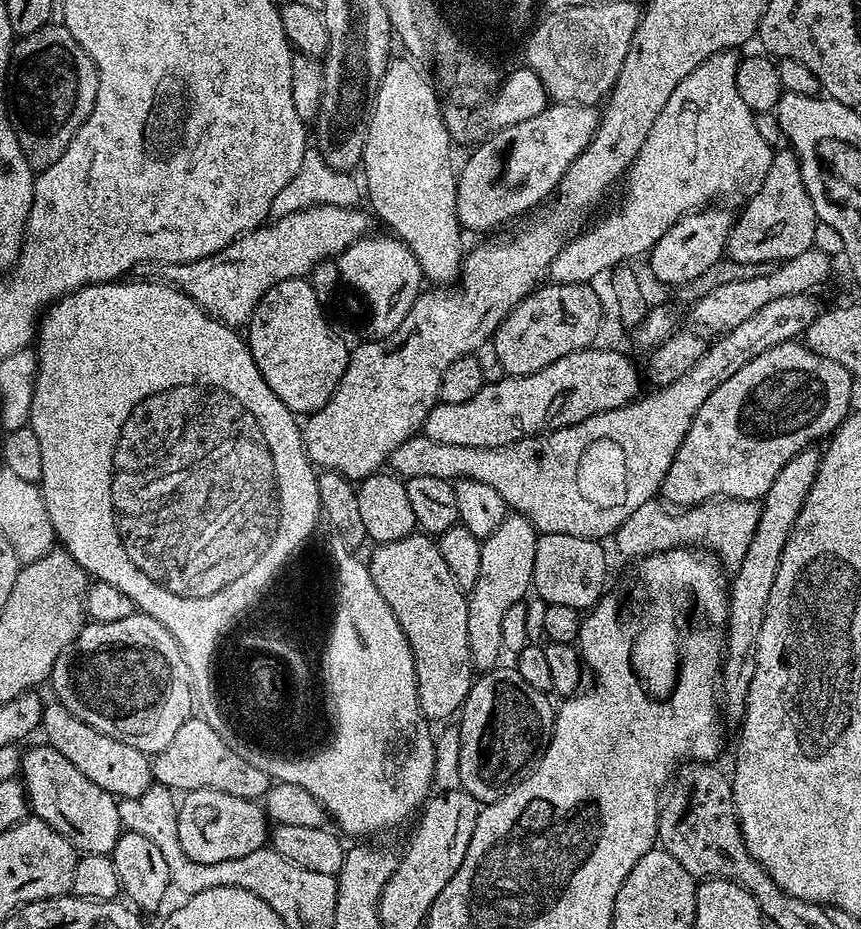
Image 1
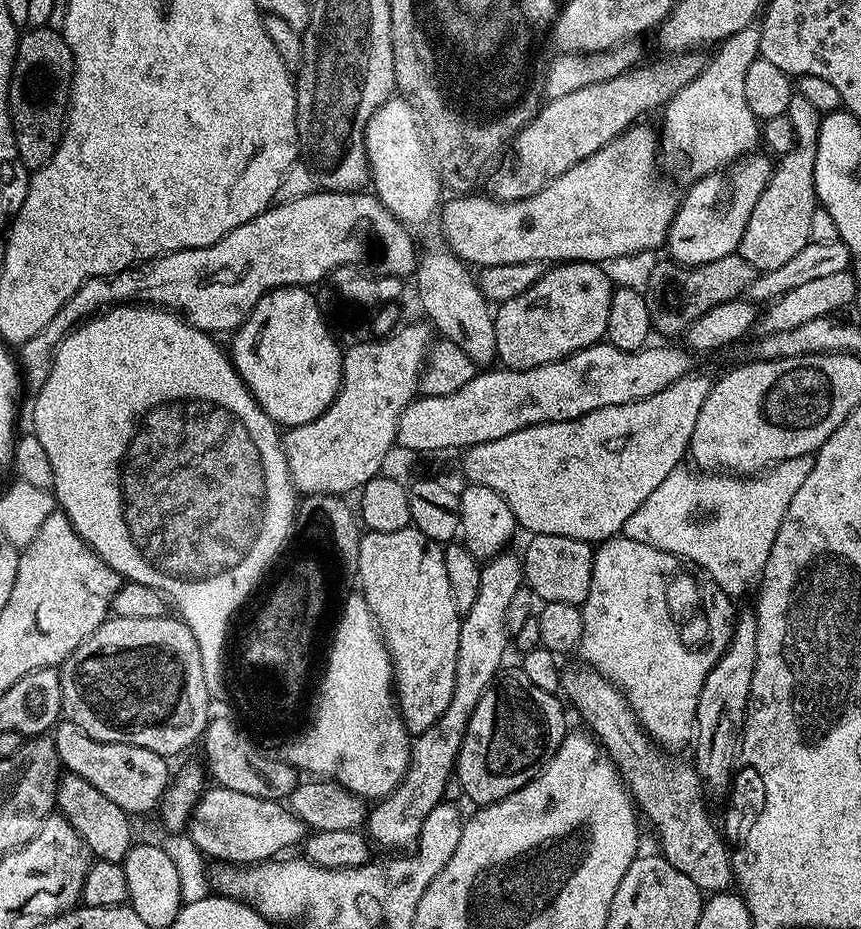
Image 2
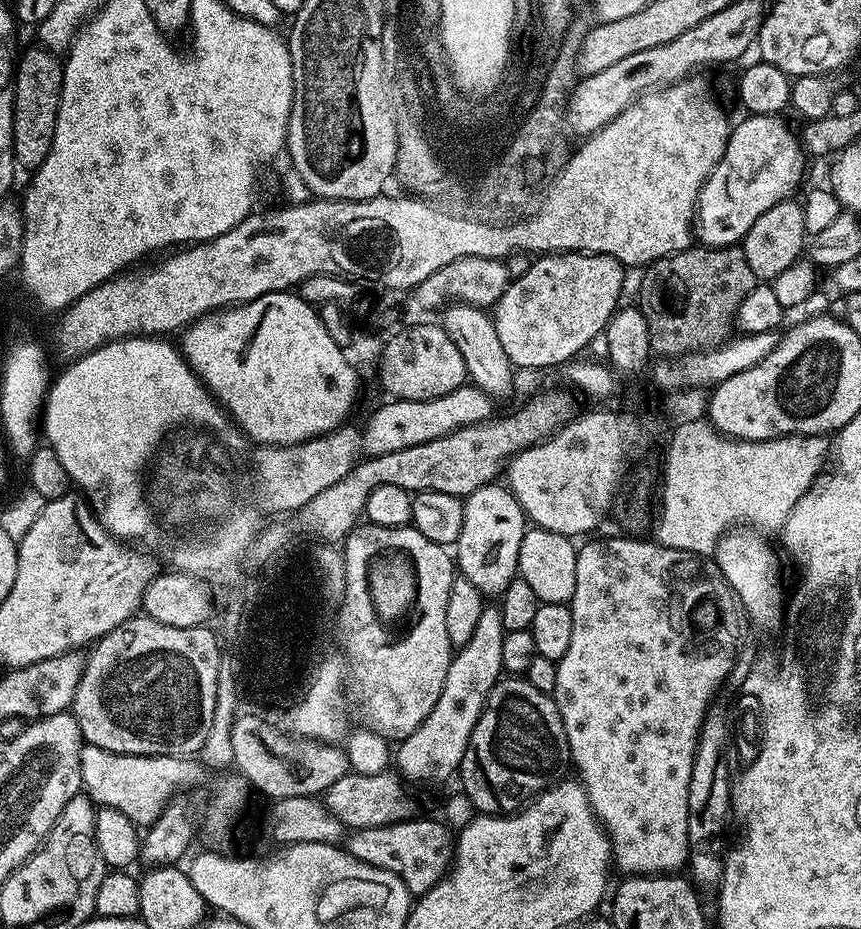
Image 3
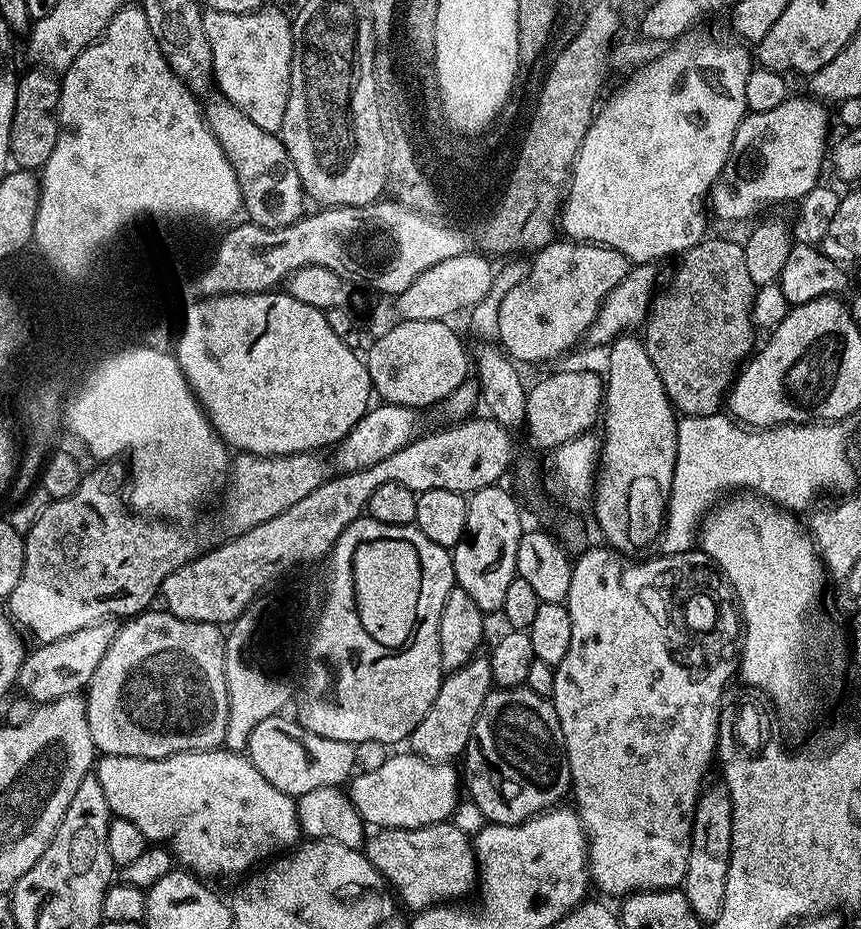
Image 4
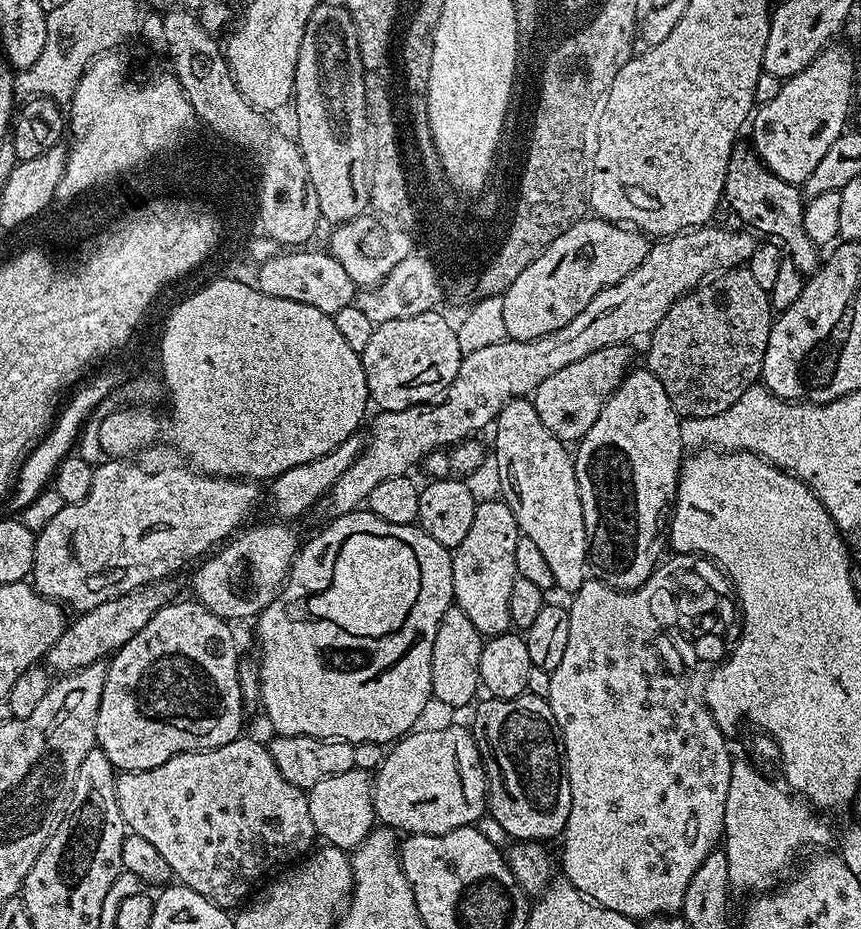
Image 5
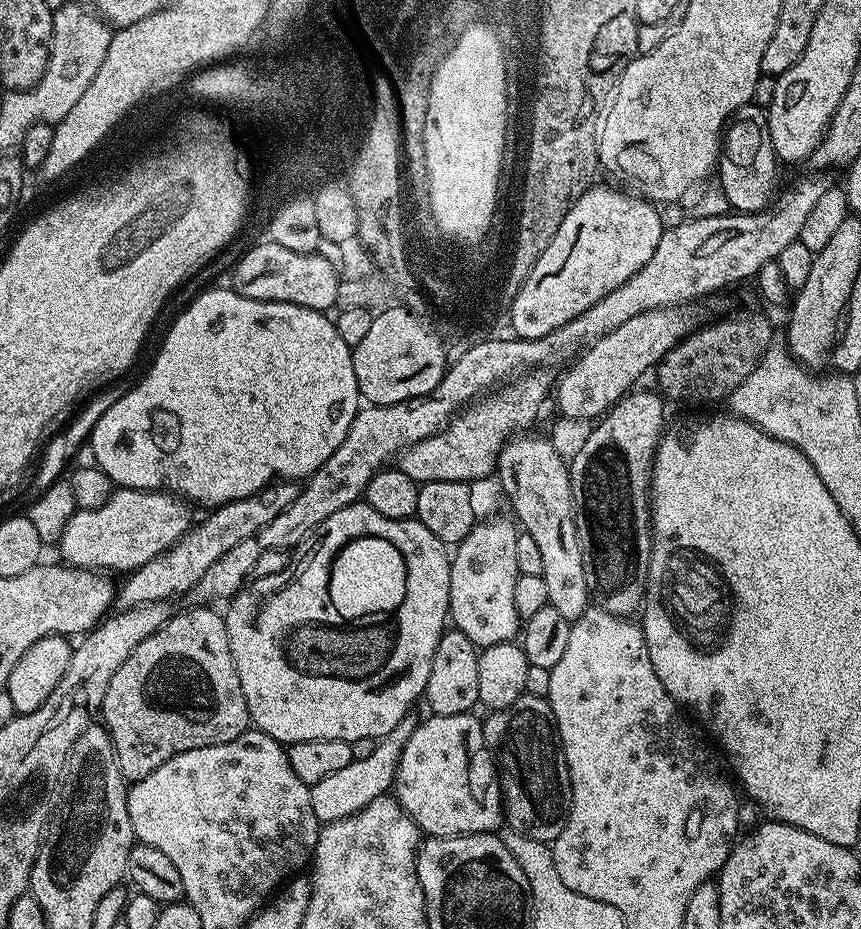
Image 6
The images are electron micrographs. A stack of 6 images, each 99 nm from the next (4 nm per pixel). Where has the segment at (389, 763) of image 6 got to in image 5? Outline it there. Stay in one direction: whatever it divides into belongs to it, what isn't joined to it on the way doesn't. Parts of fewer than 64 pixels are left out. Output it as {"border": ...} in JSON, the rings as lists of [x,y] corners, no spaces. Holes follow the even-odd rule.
{"border":[[[354,767],[346,770],[346,774],[322,778],[322,782],[307,789],[310,818],[314,821],[317,837],[325,845],[351,850],[357,848],[372,833],[377,823],[372,801],[373,783],[373,777],[365,769]]]}

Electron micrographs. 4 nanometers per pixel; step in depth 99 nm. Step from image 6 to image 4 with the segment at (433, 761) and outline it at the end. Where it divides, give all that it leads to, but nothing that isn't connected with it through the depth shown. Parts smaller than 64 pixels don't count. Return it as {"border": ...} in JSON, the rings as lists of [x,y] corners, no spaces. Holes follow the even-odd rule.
{"border":[[[411,750],[397,756],[385,755],[378,770],[353,775],[350,781],[352,804],[365,825],[376,830],[443,824],[462,799],[462,776],[454,765],[452,762],[433,762]]]}

